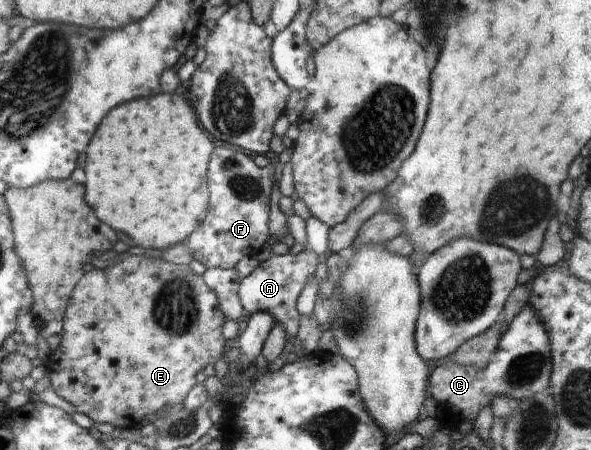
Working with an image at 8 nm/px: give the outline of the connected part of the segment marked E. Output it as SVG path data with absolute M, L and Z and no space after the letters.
M127 255L121 260L106 268L94 268L84 272L82 278L75 284L72 291L69 307L66 309L66 317L63 320L63 330L59 347L52 351L45 362L45 368L49 371L51 386L59 397L67 400L75 409L87 417L91 417L97 425L109 423L113 427L131 429L139 425L141 421L166 405L178 407L183 403L187 394L200 380L200 372L208 365L214 365L225 353L226 339L222 333L225 315L219 306L216 293L207 287L202 276L195 274L185 264L174 264L161 258L145 257L145 255Z

